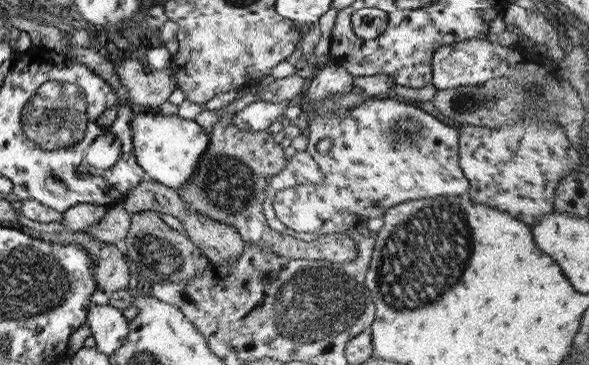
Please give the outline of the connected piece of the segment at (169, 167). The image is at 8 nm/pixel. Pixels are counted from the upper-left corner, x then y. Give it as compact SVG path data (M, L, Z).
M137 108L132 113L129 128L132 151L145 177L175 190L186 186L191 175L195 173L199 155L207 147L208 133L203 131L193 119L183 119L176 114L161 115L155 109Z

